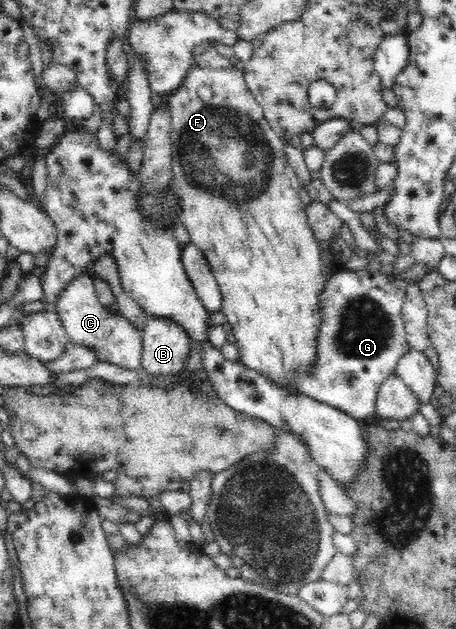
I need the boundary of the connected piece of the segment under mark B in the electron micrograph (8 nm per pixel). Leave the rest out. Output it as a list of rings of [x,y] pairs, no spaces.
[[[149,316],[142,332],[141,368],[145,369],[146,379],[157,378],[158,375],[181,377],[190,357],[190,339],[187,332],[178,323],[162,317]]]

